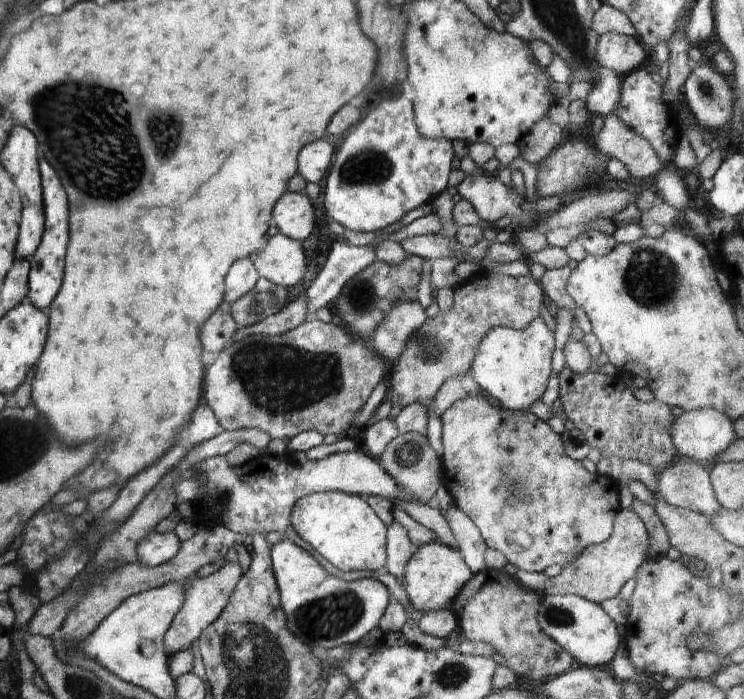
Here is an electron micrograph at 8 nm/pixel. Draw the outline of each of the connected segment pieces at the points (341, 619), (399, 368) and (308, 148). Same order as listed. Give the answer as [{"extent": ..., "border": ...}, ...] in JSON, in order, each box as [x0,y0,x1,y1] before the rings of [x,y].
[{"extent":[271,536,391,650],"border":[[[285,536],[271,546],[271,561],[279,590],[280,606],[285,612],[288,630],[311,648],[316,646],[316,648],[326,650],[342,645],[355,645],[365,634],[378,627],[391,598],[384,583],[378,579],[364,577],[346,581],[334,577],[316,561],[310,552],[302,549]]]},{"extent":[388,270,547,407],"border":[[[480,270],[478,273],[486,273],[486,290],[478,290],[478,298],[486,304],[480,306],[454,306],[449,312],[440,311],[436,318],[426,319],[425,324],[417,332],[402,356],[396,361],[392,370],[392,390],[388,393],[388,399],[394,403],[402,403],[407,406],[412,402],[422,402],[426,407],[430,404],[432,398],[438,392],[438,389],[449,378],[460,377],[469,370],[472,356],[476,354],[479,342],[483,334],[492,327],[508,327],[511,329],[525,329],[536,317],[539,316],[542,302],[547,302],[545,292],[532,276],[513,277],[502,273],[488,273]]]},{"extent":[298,140,333,182],"border":[[[328,140],[306,144],[298,154],[298,172],[308,182],[320,182],[331,167],[333,146]]]}]

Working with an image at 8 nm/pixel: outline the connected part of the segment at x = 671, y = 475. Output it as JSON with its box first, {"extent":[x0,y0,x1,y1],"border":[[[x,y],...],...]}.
{"extent":[655,458,726,516],"border":[[[678,458],[673,464],[659,470],[657,479],[658,486],[655,492],[660,492],[662,500],[672,506],[707,516],[718,515],[722,510],[726,510],[714,494],[709,472],[694,460]]]}

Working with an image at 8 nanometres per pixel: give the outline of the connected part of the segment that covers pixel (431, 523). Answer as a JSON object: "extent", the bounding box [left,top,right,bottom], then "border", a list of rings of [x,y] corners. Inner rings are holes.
{"extent":[390,500,459,550],"border":[[[404,500],[390,501],[396,509],[404,509],[410,517],[415,519],[418,523],[432,530],[438,540],[448,547],[459,550],[458,541],[445,517],[441,514],[439,507],[432,503],[424,504],[417,502],[404,502]]]}

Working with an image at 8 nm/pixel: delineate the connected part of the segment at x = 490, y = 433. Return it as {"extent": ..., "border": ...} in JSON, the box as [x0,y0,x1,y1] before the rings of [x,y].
{"extent":[440,393,620,573],"border":[[[480,393],[466,396],[466,398],[454,402],[440,417],[443,426],[443,452],[440,457],[443,464],[442,482],[452,496],[453,503],[466,516],[469,516],[472,522],[479,528],[487,548],[496,549],[498,552],[501,552],[506,557],[508,563],[526,572],[542,573],[548,566],[552,566],[552,564],[565,566],[571,560],[577,559],[587,546],[600,544],[612,534],[613,522],[620,509],[618,504],[618,485],[620,482],[610,475],[603,475],[599,472],[590,473],[582,465],[582,461],[566,456],[561,435],[556,434],[546,421],[536,417],[530,411],[511,411],[504,408],[495,408]]]}

